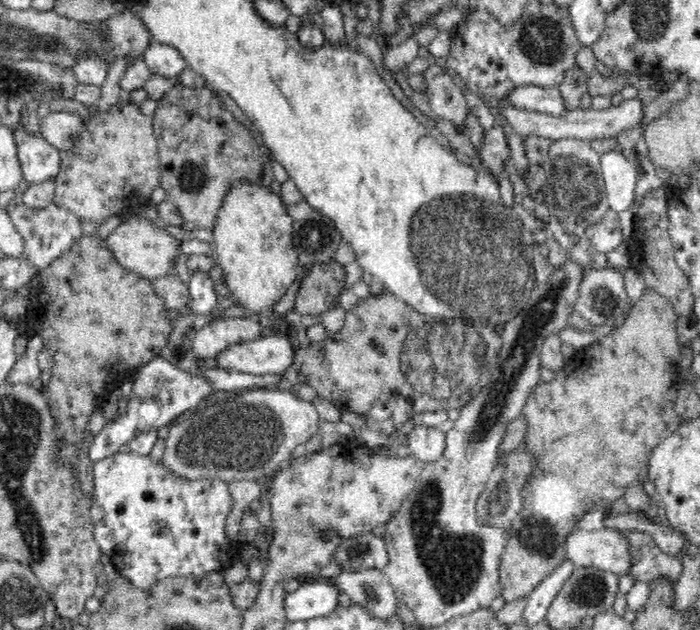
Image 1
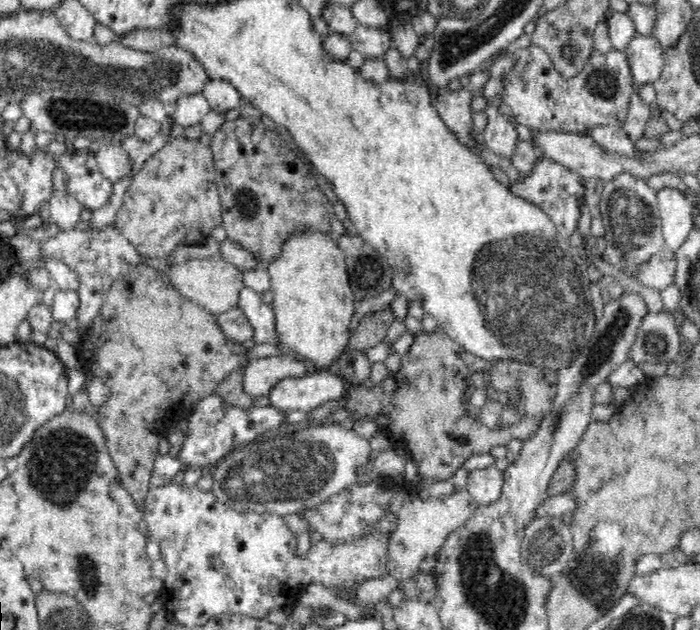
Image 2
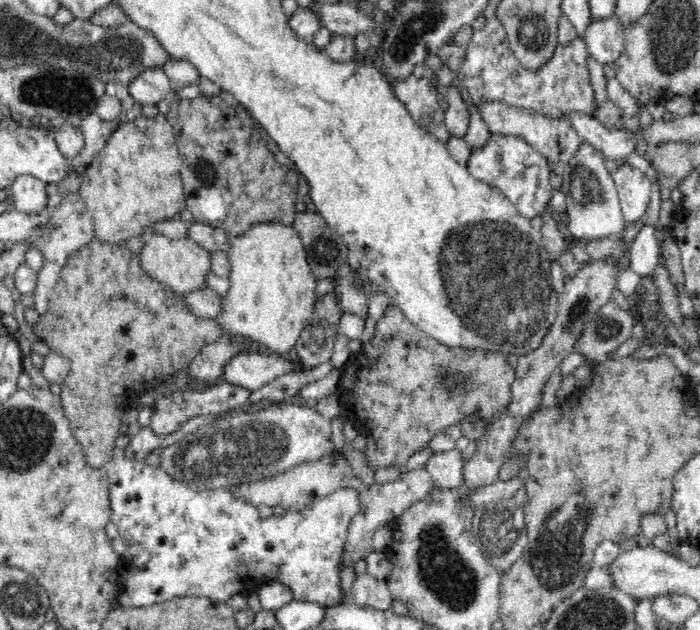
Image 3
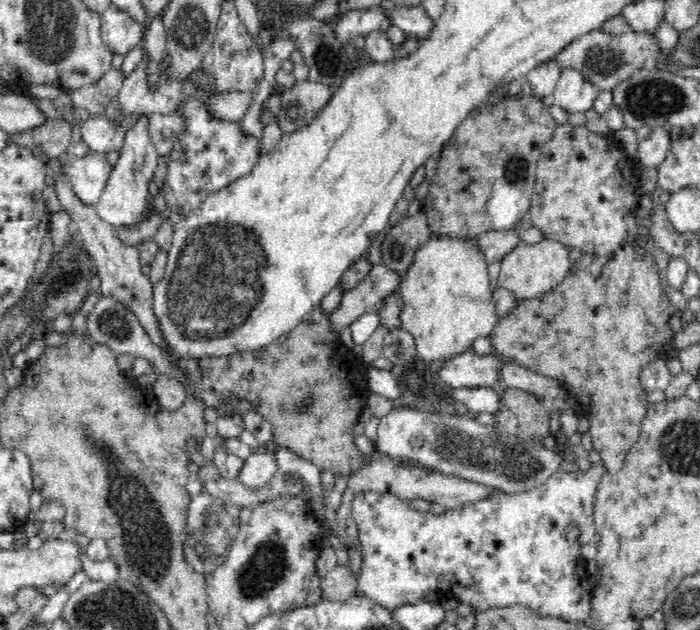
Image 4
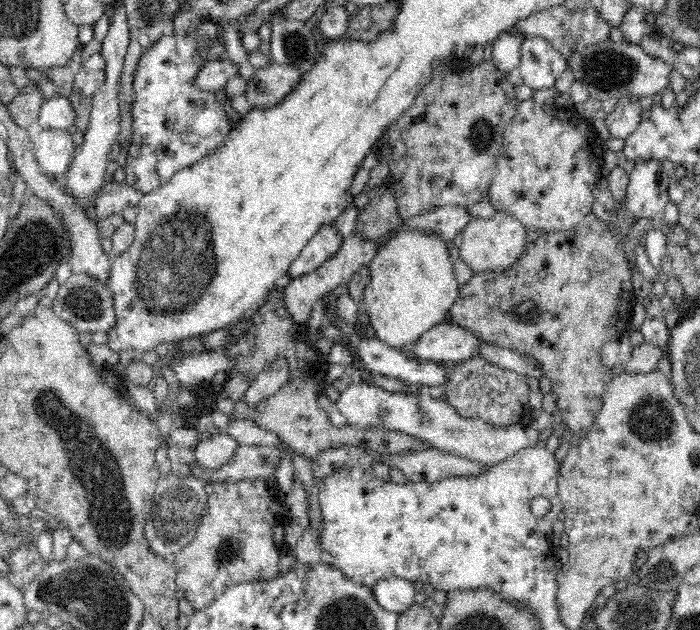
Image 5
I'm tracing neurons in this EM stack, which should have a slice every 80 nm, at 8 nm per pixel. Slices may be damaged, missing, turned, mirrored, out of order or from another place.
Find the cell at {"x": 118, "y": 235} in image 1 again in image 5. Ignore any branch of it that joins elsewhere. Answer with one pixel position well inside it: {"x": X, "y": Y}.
{"x": 493, "y": 244}

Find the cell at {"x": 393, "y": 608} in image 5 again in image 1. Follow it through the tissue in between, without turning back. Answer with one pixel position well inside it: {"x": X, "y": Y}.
{"x": 314, "y": 600}

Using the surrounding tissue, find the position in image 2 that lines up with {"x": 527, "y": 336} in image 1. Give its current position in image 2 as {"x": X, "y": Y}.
{"x": 582, "y": 374}

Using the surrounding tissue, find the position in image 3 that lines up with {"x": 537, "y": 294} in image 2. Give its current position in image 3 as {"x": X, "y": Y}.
{"x": 496, "y": 274}

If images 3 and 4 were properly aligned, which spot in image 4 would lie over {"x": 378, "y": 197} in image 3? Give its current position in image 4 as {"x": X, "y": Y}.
{"x": 341, "y": 194}

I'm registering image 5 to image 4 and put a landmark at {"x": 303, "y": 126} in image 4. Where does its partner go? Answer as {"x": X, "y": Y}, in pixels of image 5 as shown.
{"x": 267, "y": 100}

